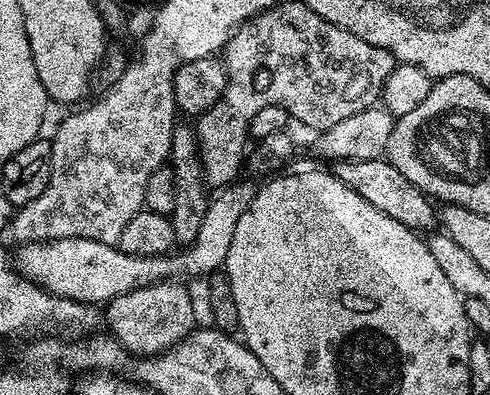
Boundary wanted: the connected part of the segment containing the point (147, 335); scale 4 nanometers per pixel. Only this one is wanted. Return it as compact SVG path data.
M157 281L148 287L136 287L119 297L113 297L105 306L104 321L110 324L109 336L125 347L127 353L135 358L154 357L179 345L183 339L193 333L194 301L185 289L185 284L173 281Z

